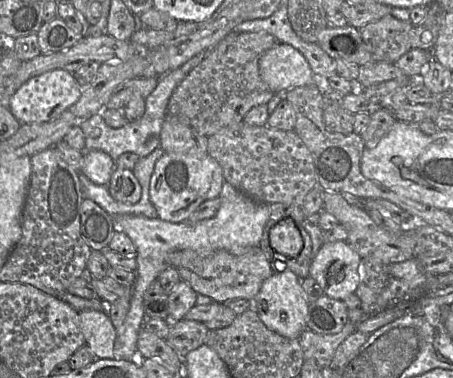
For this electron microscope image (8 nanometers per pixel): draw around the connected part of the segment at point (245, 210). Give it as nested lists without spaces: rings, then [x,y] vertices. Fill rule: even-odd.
[[[224,181],[220,193],[220,207],[216,215],[197,223],[187,221],[171,223],[160,218],[147,218],[142,215],[118,215],[113,217],[115,231],[126,233],[136,247],[137,268],[136,280],[132,286],[130,309],[124,324],[117,329],[114,344],[114,359],[131,361],[137,349],[139,331],[145,323],[144,295],[149,285],[158,275],[168,268],[168,256],[177,250],[189,249],[199,254],[209,254],[225,250],[231,254],[240,255],[248,249],[258,246],[264,227],[269,220],[269,204],[260,203],[234,188]]]

